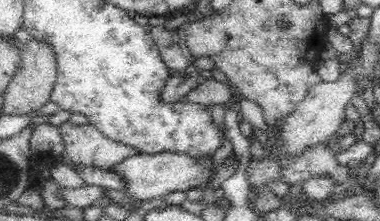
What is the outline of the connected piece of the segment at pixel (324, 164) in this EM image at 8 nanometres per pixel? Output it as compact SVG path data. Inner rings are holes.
M325 144L318 145L307 151L301 159L297 159L291 167L284 171L284 181L298 183L312 177L332 177L337 183L344 183L347 167L339 167L336 155Z

